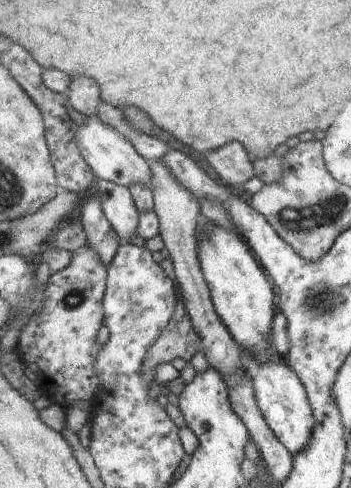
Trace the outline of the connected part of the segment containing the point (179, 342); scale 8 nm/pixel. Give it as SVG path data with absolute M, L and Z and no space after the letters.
M176 303L176 315L172 322L158 336L158 339L146 351L142 371L149 371L154 378L154 369L172 359L190 361L192 355L201 351L201 343L191 326L190 316L184 311L182 303Z

